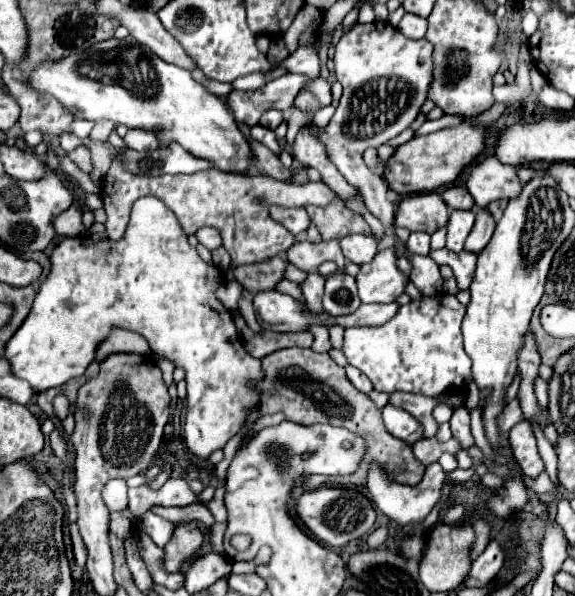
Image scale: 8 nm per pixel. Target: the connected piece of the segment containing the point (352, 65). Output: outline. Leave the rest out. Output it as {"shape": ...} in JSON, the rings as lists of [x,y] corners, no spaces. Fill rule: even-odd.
{"shape":[[[373,21],[369,25],[357,23],[347,31],[335,47],[335,75],[343,85],[343,95],[331,123],[321,135],[317,135],[339,173],[351,183],[363,197],[365,207],[375,215],[393,237],[397,257],[407,257],[413,265],[409,279],[423,295],[443,293],[443,277],[437,263],[431,257],[409,253],[407,243],[401,243],[395,235],[395,207],[387,197],[387,185],[365,163],[361,153],[371,145],[369,141],[389,141],[405,131],[421,113],[421,105],[427,99],[429,85],[433,83],[433,45],[427,39],[407,39],[389,21]]]}

